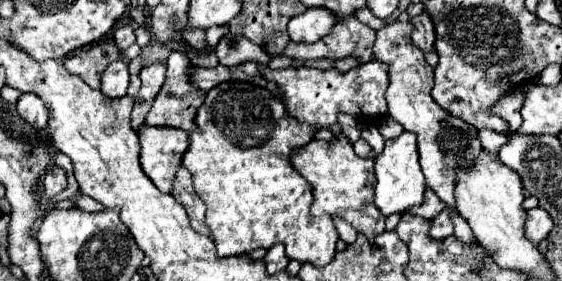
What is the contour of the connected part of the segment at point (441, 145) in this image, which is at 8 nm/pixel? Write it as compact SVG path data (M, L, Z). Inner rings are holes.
M410 22L386 24L382 30L376 32L374 58L388 64L390 86L386 90L386 102L390 118L402 124L404 130L414 132L418 136L420 166L426 176L426 186L432 188L440 196L440 200L446 202L448 208L454 210L456 168L470 166L478 156L478 152L482 150L482 144L478 140L478 130L474 126L468 126L460 118L454 118L446 110L440 110L440 106L430 96L430 90L434 86L434 70L424 60L424 52L412 46L410 32L412 32Z

